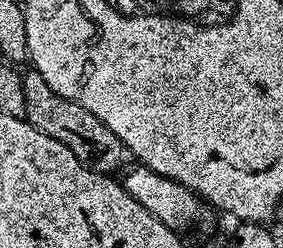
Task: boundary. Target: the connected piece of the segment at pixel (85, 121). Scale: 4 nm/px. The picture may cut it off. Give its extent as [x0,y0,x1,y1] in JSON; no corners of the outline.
[22,72,133,175]

